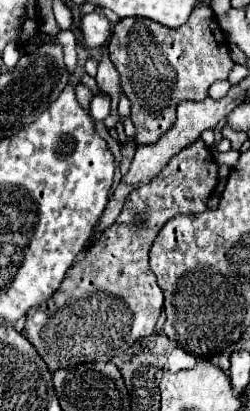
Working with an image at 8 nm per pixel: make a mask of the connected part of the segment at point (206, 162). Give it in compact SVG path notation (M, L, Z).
M201 140L181 150L157 178L129 194L119 218L67 270L61 290L45 306L29 310L23 334L29 336L49 370L81 362L107 362L153 332L163 310L163 292L149 268L151 244L171 218L207 210L207 198L217 186L217 172L219 166Z

